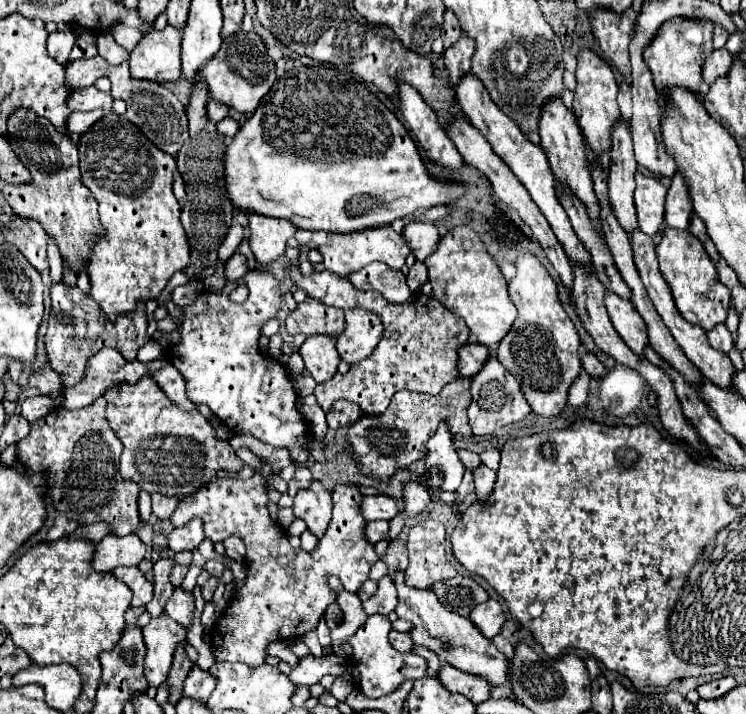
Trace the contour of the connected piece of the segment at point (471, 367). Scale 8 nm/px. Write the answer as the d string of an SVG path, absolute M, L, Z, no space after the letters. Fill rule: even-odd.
M467 343L459 349L459 371L463 377L473 377L489 359L489 349L477 343Z

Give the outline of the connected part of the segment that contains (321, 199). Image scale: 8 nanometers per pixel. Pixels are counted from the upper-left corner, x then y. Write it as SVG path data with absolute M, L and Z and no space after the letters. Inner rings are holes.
M291 75L291 79L277 79L275 85L263 95L253 115L229 141L225 151L225 189L235 209L243 213L289 219L297 229L353 233L365 227L379 227L383 223L403 219L417 209L443 205L463 195L461 185L441 183L427 175L425 163L413 139L391 111L383 111L383 115L387 115L387 127L391 127L391 147L387 147L383 155L363 155L363 159L303 159L303 155L295 155L295 151L279 151L279 147L267 139L267 111L283 111L283 107L289 107L291 111L291 97L295 99L295 75Z

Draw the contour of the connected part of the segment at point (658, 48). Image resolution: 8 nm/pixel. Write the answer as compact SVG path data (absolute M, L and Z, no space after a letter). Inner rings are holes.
M669 19L667 23L661 25L657 37L653 43L645 49L643 61L647 63L649 71L653 73L655 87L661 95L667 95L671 87L685 87L693 93L701 91L703 77L701 77L701 67L703 61L713 53L713 27L711 23L699 23L691 19Z

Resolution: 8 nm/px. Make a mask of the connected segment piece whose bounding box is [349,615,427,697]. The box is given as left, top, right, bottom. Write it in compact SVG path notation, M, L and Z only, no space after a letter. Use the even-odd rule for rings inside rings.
M371 615L365 625L357 629L353 637L349 637L349 643L353 647L353 661L361 671L361 683L359 691L367 697L383 697L393 693L397 687L401 687L403 681L415 681L423 679L427 675L427 661L413 653L399 653L391 647L387 635L391 631L391 621L385 615Z

